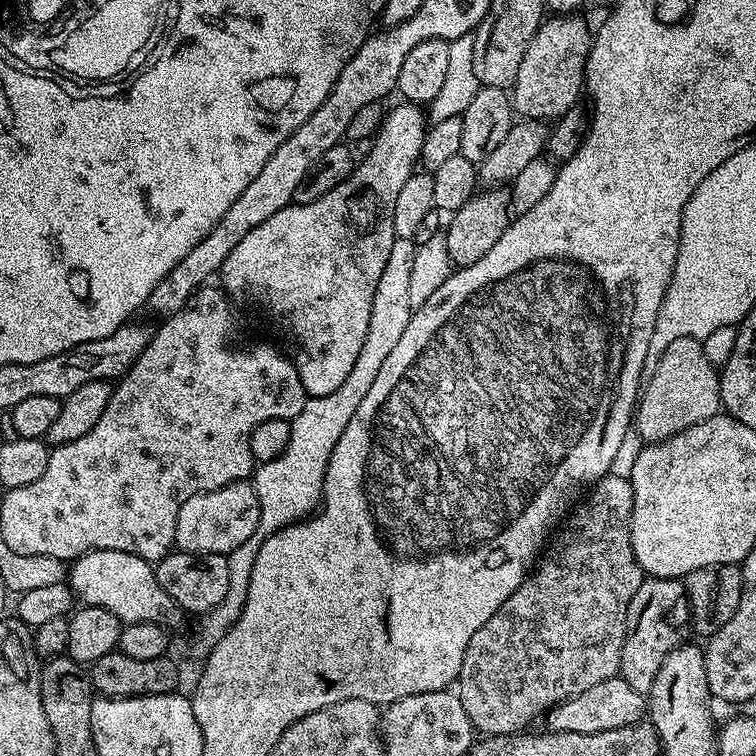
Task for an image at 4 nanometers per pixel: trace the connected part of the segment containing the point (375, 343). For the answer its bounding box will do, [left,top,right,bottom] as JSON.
[192,239,417,658]

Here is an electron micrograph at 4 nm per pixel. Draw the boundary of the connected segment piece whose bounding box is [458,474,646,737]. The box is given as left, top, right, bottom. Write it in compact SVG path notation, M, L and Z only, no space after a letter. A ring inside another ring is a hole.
M609 474L601 478L597 484L592 485L587 496L583 502L577 503L571 509L566 523L559 529L561 530L560 537L556 541L553 539L547 545L546 551L539 557L538 563L528 573L528 577L520 583L518 590L514 590L514 594L510 594L510 598L506 598L506 602L498 606L496 613L474 633L474 638L470 638L470 646L466 646L466 658L462 658L462 670L458 681L458 695L462 702L462 710L466 710L466 718L470 718L473 729L485 737L510 736L519 733L528 728L526 726L531 720L538 719L540 715L541 719L562 702L574 698L582 690L590 690L590 686L598 686L598 682L606 682L614 678L620 671L630 598L638 594L638 586L642 586L646 578L646 573L638 566L632 549L632 511L634 510L632 481L629 478L618 478Z

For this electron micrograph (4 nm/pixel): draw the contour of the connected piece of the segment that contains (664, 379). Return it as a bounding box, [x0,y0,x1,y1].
[634,338,721,442]

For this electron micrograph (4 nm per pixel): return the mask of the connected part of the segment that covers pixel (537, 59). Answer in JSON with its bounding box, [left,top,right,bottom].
[510,14,593,122]

